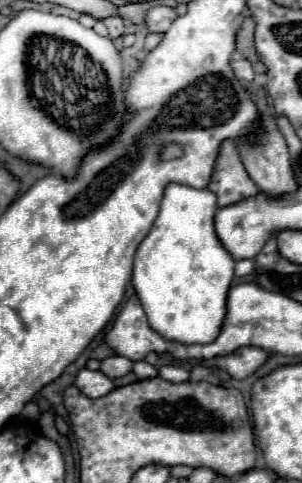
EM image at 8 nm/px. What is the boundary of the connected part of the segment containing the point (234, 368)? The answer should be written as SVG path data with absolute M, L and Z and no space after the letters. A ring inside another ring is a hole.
M242 347L240 351L234 351L232 355L226 357L216 357L210 361L202 361L204 365L212 365L218 369L228 371L234 379L246 379L252 373L256 373L266 361L268 361L268 353L256 347Z

